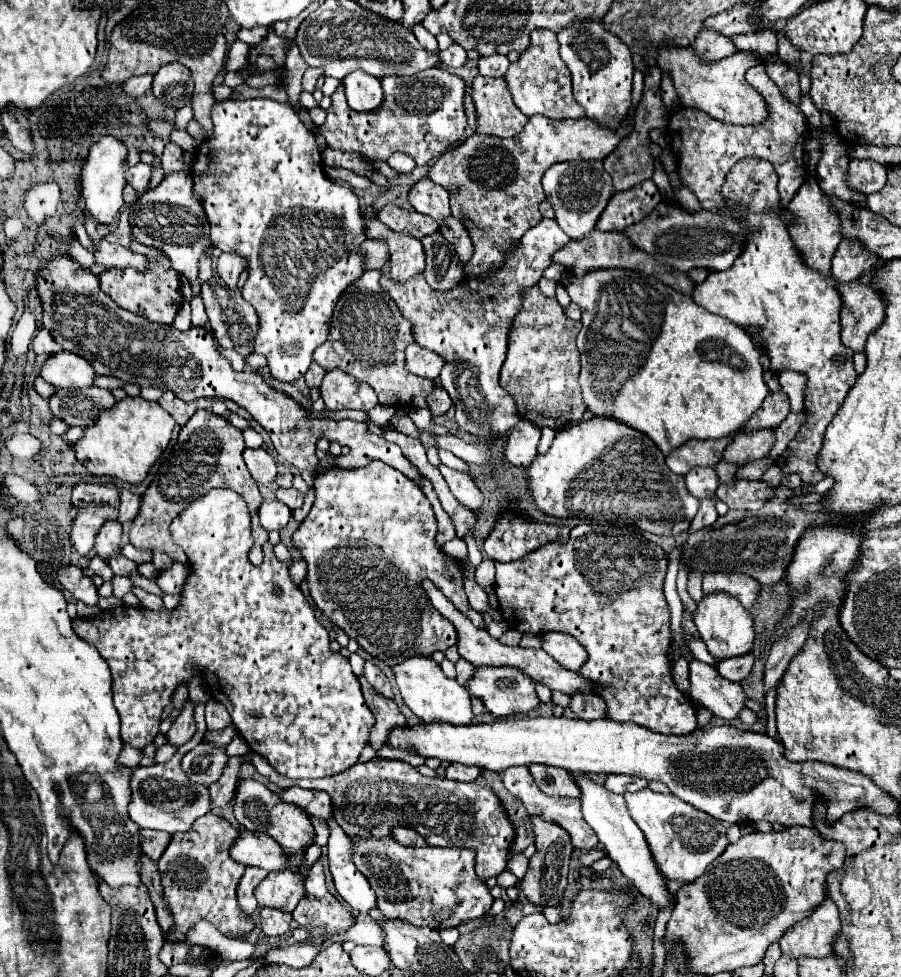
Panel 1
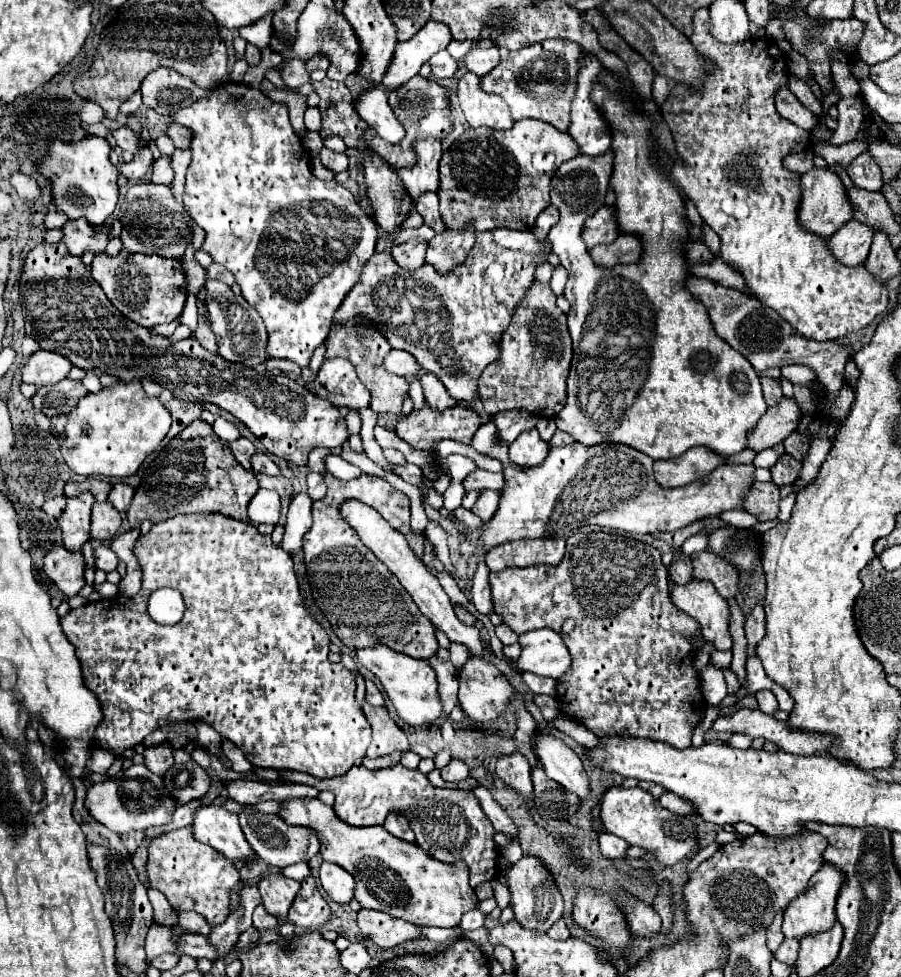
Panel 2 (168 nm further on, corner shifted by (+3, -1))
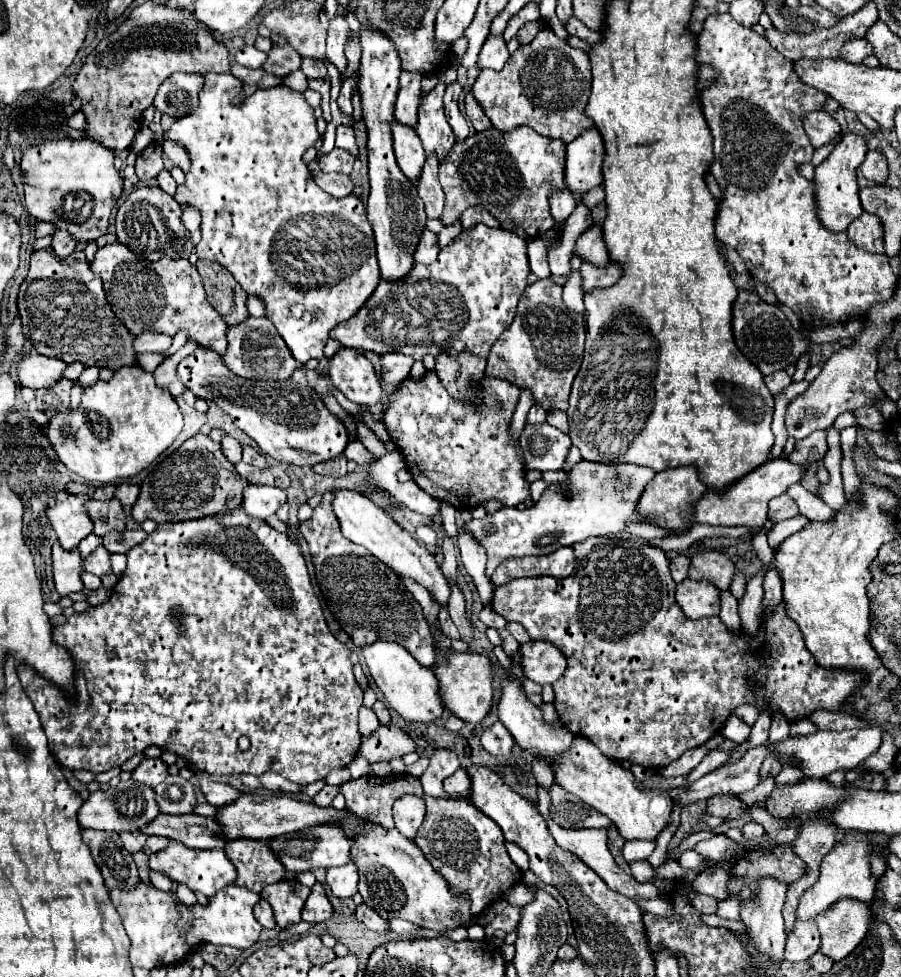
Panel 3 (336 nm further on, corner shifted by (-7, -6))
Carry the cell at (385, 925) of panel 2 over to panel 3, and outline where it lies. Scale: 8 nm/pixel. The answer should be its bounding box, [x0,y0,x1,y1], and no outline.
[354,904,388,932]

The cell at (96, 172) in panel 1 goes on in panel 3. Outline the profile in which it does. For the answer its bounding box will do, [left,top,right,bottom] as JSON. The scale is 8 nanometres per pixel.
[20,140,122,242]

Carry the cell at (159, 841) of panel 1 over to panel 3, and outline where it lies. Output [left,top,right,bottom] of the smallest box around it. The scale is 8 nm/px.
[120,832,148,854]

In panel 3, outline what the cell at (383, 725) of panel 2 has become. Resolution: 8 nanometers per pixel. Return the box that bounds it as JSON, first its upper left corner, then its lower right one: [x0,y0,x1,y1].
[358,726,416,764]

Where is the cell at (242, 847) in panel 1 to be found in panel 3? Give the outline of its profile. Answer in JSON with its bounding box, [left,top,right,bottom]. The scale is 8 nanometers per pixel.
[144,814,226,848]

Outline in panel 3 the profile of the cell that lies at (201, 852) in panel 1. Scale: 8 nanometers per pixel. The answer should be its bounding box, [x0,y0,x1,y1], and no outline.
[150,842,236,898]

